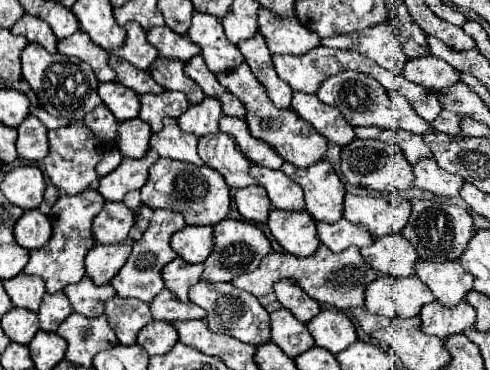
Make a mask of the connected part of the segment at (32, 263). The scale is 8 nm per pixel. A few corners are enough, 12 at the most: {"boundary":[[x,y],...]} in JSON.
{"boundary":[[96,188],[60,196],[52,238],[30,252],[24,274],[48,294],[76,284],[96,244],[92,220],[106,200]]}

